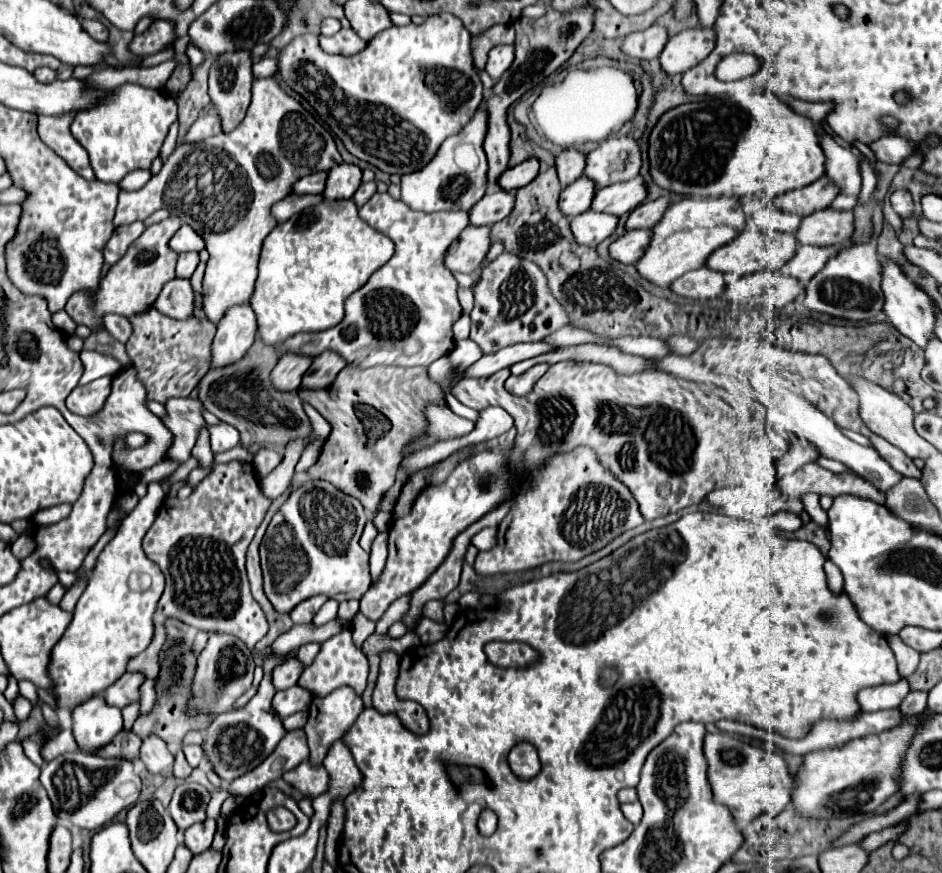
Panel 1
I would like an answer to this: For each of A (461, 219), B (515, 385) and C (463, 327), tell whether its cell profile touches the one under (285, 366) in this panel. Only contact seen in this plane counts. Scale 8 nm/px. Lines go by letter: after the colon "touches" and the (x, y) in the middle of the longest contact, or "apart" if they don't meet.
A: touches (296, 352)
B: apart
C: apart

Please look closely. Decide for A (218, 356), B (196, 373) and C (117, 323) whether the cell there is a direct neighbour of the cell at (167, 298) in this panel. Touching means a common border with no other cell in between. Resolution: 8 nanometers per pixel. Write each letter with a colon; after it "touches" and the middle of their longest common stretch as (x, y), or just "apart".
A: apart
B: touches (169, 316)
C: apart

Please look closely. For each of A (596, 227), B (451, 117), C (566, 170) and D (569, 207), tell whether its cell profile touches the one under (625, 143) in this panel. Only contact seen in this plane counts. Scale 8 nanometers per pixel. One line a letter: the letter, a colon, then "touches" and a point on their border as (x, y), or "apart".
A: apart
B: apart
C: touches (585, 165)
D: touches (591, 180)

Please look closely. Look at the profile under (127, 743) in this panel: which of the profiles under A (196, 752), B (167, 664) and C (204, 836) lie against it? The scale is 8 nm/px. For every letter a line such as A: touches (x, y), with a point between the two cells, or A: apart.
A: apart
B: touches (137, 733)
C: apart

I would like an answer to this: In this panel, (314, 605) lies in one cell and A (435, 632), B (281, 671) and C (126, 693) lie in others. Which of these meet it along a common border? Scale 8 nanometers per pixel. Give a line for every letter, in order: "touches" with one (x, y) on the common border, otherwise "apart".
A: apart
B: apart
C: apart

